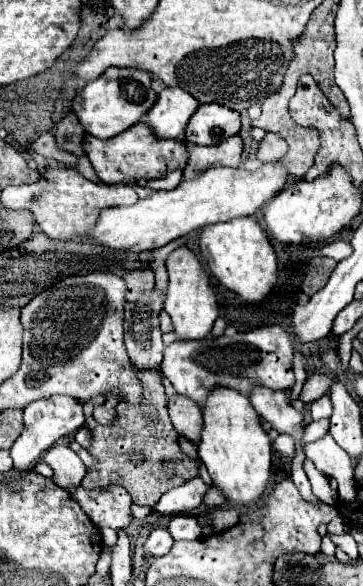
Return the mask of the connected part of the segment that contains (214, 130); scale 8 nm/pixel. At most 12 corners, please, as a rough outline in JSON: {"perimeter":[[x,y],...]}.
{"perimeter":[[202,104],[186,140],[212,146],[238,134],[240,114]]}

